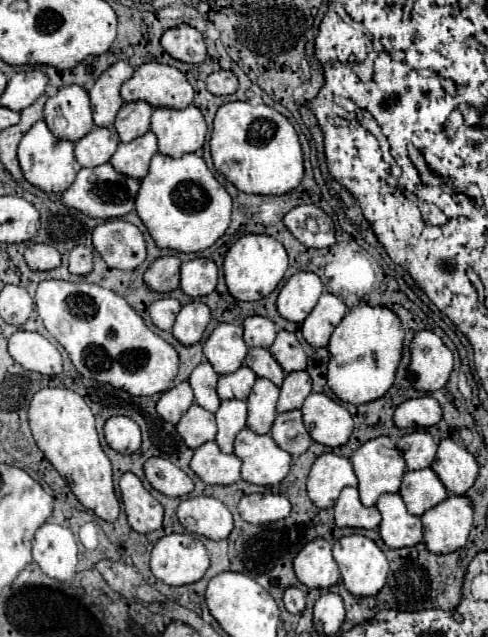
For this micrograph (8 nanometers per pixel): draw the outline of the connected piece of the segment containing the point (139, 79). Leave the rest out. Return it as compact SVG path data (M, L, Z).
M147 61L121 85L121 97L125 103L145 99L153 107L183 109L193 103L195 95L191 83L177 67Z

